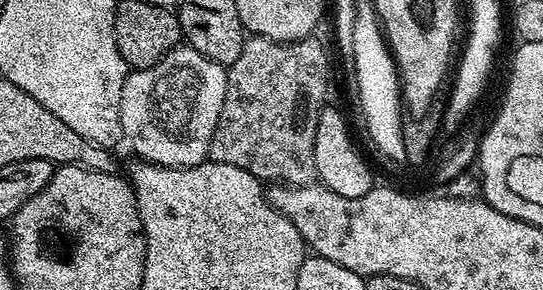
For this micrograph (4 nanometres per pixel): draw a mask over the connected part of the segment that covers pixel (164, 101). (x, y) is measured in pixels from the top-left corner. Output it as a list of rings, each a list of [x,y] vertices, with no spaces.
[[[179,46],[171,52],[160,57],[158,61],[147,68],[140,68],[131,71],[127,75],[124,82],[124,90],[120,94],[120,122],[122,123],[123,137],[132,147],[138,151],[137,155],[143,160],[148,160],[152,164],[163,164],[166,168],[191,168],[193,164],[203,163],[210,155],[210,143],[212,142],[212,134],[216,130],[216,122],[220,118],[220,110],[224,106],[224,90],[226,89],[226,68],[223,65],[212,62],[208,58],[204,58],[204,54],[200,54],[194,48],[189,46]]]

